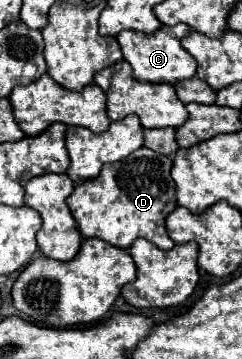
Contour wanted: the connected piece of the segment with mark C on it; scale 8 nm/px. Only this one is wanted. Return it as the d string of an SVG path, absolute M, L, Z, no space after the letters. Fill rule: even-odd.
M175 24L175 26L161 26L153 34L137 32L137 30L123 30L117 36L117 42L121 46L123 58L131 64L133 76L143 82L167 82L175 84L177 80L191 78L197 72L197 62L187 50L181 46L181 38L187 36L191 28L187 24Z

